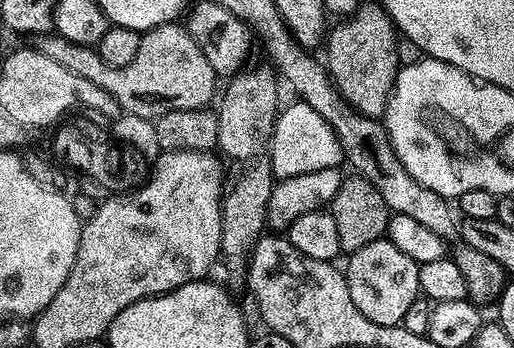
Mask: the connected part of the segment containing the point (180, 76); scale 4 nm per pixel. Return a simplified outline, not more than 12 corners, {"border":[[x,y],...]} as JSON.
{"border":[[186,26],[142,32],[137,57],[105,65],[57,33],[37,50],[154,121],[205,107],[217,76]]}

